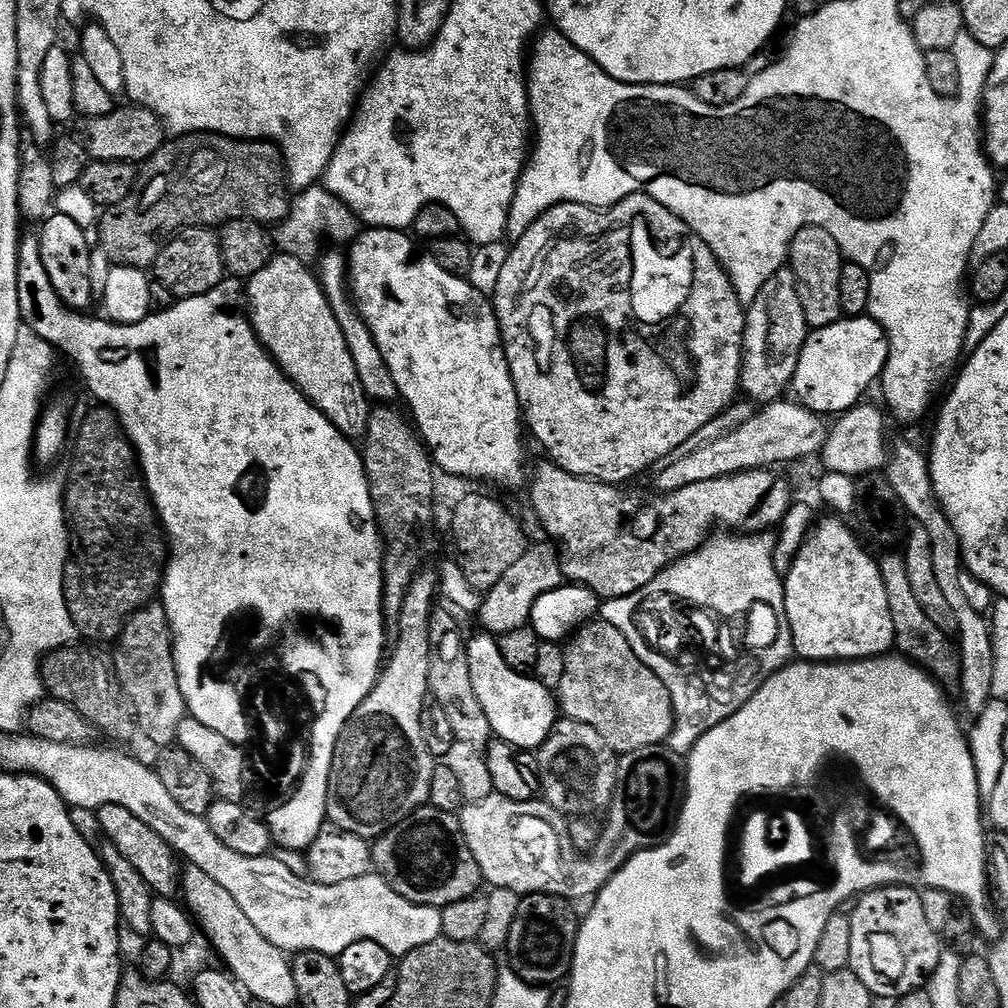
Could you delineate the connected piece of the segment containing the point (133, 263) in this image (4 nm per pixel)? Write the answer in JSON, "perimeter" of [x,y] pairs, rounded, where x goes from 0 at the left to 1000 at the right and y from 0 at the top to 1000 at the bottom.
{"perimeter":[[[196,131],[188,135],[181,135],[164,142],[162,147],[158,147],[149,158],[138,168],[135,187],[117,204],[106,207],[97,219],[97,231],[99,230],[98,245],[106,252],[108,259],[112,263],[124,266],[150,267],[154,263],[157,252],[168,238],[179,233],[180,230],[188,226],[208,226],[217,227],[230,218],[251,218],[263,224],[277,223],[278,219],[286,217],[286,212],[290,208],[291,195],[286,194],[288,184],[286,181],[286,164],[284,155],[279,148],[269,141],[260,139],[232,139],[228,135],[214,135],[211,131]]]}

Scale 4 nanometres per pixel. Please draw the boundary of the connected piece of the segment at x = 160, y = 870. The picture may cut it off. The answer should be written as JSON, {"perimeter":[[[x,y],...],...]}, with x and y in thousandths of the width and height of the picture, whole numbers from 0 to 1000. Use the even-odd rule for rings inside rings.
{"perimeter":[[[112,798],[94,803],[93,810],[99,816],[100,823],[103,824],[102,832],[108,837],[117,839],[121,851],[125,851],[125,855],[131,856],[133,863],[141,867],[141,871],[156,890],[171,891],[180,884],[181,861],[180,858],[175,858],[177,856],[175,846],[154,823],[145,819],[145,815],[141,815],[141,812],[129,808],[125,800],[113,800]]]}

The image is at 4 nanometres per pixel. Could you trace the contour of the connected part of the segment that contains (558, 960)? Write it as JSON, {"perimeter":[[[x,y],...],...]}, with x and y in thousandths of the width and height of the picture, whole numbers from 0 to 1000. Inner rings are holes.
{"perimeter":[[[533,887],[517,892],[502,941],[503,959],[508,960],[514,970],[523,976],[552,978],[548,976],[559,973],[566,965],[573,920],[573,908],[567,901],[570,900],[556,889]]]}

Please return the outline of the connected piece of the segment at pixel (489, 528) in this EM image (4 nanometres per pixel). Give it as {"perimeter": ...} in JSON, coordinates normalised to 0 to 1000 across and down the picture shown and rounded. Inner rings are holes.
{"perimeter":[[[472,488],[453,498],[448,508],[448,532],[452,535],[451,551],[456,564],[462,569],[462,577],[477,589],[492,581],[502,565],[526,543],[526,536],[520,533],[519,522],[490,493],[475,492]]]}

